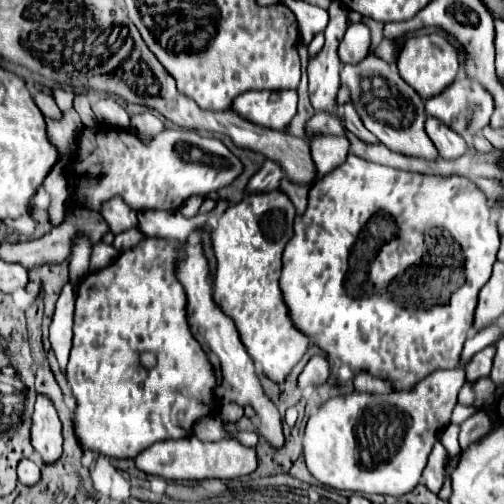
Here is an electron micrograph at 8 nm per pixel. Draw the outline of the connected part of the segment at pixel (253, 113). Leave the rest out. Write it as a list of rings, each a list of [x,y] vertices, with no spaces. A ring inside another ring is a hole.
[[[262,90],[240,94],[234,102],[234,110],[254,124],[262,124],[274,130],[284,130],[296,114],[298,94],[296,90]]]

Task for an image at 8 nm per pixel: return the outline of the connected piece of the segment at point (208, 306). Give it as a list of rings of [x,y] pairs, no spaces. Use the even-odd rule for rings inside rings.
[[[186,244],[186,254],[188,254],[188,258],[180,264],[178,278],[186,290],[189,328],[207,355],[215,372],[215,399],[221,405],[234,402],[242,408],[252,406],[260,418],[256,432],[260,436],[264,436],[272,444],[274,450],[280,450],[286,442],[282,426],[280,426],[280,412],[274,406],[274,402],[264,394],[260,380],[256,376],[256,370],[254,370],[254,362],[252,362],[252,358],[248,358],[248,352],[242,348],[242,342],[238,338],[238,330],[236,330],[234,322],[222,310],[218,310],[218,306],[212,302],[212,286],[208,284],[208,278],[206,278],[208,276],[208,262],[202,254],[202,246],[200,244],[198,246]]]

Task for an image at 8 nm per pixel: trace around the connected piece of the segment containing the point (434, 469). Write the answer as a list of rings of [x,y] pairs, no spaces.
[[[436,444],[432,448],[432,452],[430,452],[430,456],[428,456],[422,480],[424,480],[424,484],[426,484],[426,488],[430,492],[438,494],[438,490],[442,488],[442,482],[444,482],[446,474],[448,474],[448,470],[446,470],[446,450]]]

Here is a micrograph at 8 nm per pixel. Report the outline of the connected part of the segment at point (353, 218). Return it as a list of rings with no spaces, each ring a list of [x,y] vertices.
[[[350,154],[342,166],[338,166],[336,170],[332,170],[332,174],[328,174],[328,178],[322,178],[320,182],[316,182],[310,188],[308,208],[302,216],[296,216],[294,236],[288,240],[288,244],[284,248],[280,290],[282,290],[284,304],[288,308],[288,314],[290,314],[294,328],[300,330],[302,334],[306,334],[308,338],[314,338],[316,346],[320,350],[324,350],[324,354],[332,366],[330,372],[332,372],[336,382],[338,382],[338,374],[334,368],[338,368],[340,364],[346,362],[346,364],[350,364],[352,374],[366,370],[376,378],[388,380],[396,392],[412,390],[430,372],[434,372],[438,368],[456,368],[458,366],[464,340],[466,340],[468,330],[470,330],[472,320],[474,320],[474,310],[478,304],[478,292],[490,280],[498,248],[500,248],[500,236],[498,236],[496,224],[490,222],[490,210],[486,206],[486,198],[466,178],[454,176],[448,180],[442,176],[426,176],[426,174],[392,170],[388,166],[380,166],[374,162],[364,162],[362,158]]]

